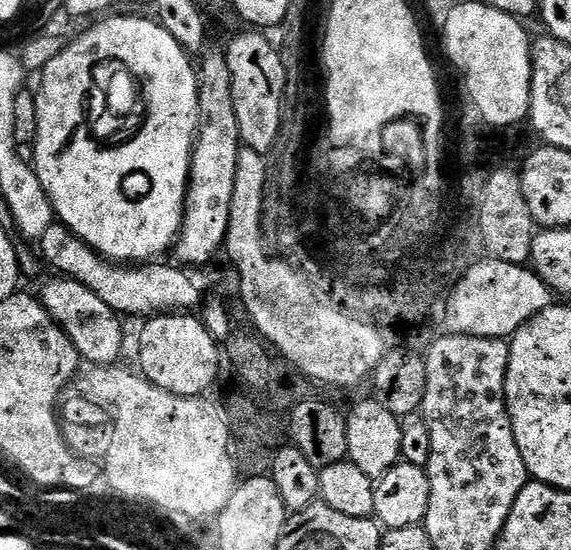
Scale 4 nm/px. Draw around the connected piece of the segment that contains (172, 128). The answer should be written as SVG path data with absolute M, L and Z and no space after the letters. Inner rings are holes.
M107 16L105 19L107 21L102 21L99 25L94 25L91 27L87 33L82 33L71 40L69 47L62 51L60 55L56 56L50 63L46 65L40 73L40 78L42 78L42 86L37 86L36 92L38 95L38 140L34 142L34 160L32 162L34 169L38 172L38 178L40 183L44 187L44 191L49 195L50 202L54 208L57 220L68 226L72 232L76 234L80 239L84 239L84 243L88 243L96 252L101 253L103 257L109 257L111 261L116 261L119 263L146 263L151 259L158 259L162 252L166 248L168 250L175 244L178 240L179 230L182 227L183 217L186 214L186 199L187 190L190 188L190 159L191 153L194 150L196 134L199 130L198 126L198 89L199 89L199 74L196 72L196 65L193 60L188 56L186 50L180 47L180 43L176 43L176 39L172 39L172 35L168 35L168 31L164 26L159 25L157 20L150 19L150 21L145 21L142 17L110 17ZM134 174L142 174L151 183L151 189L148 191L148 195L144 199L128 199L125 197L125 191L123 185L131 176Z

